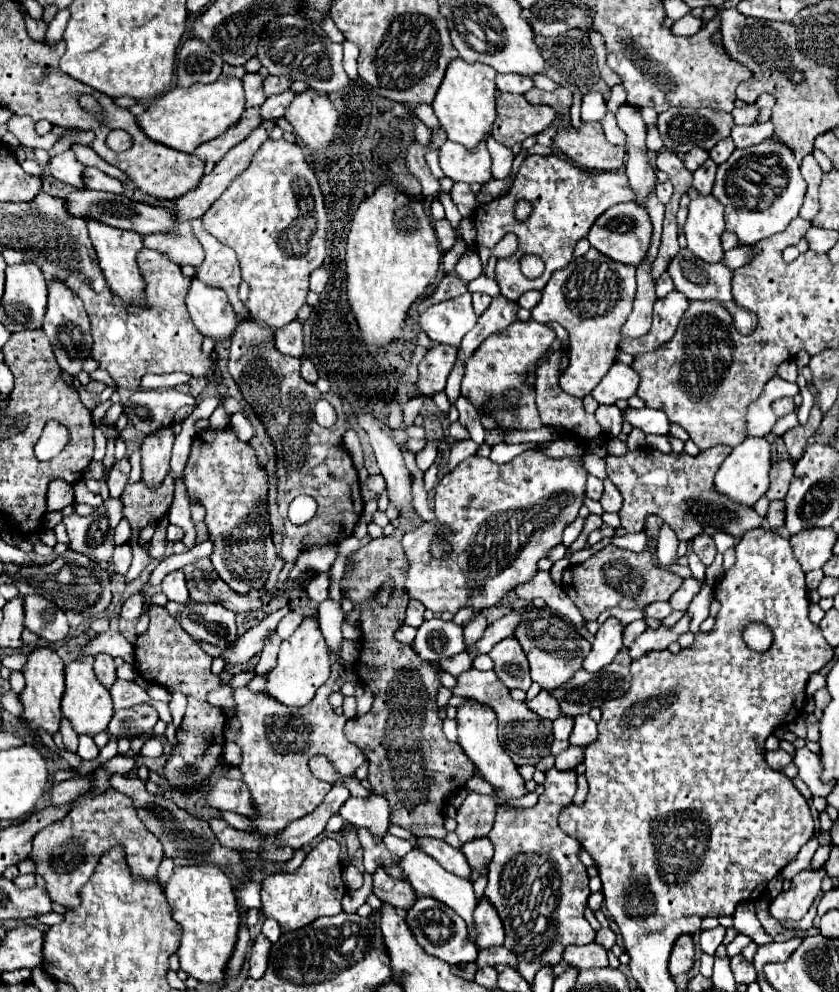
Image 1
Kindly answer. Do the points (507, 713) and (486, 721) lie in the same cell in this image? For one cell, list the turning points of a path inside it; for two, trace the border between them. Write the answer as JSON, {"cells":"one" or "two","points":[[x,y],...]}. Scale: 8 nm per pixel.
{"cells":"two","points":[[470,699],[480,701],[494,709],[494,712],[497,714],[500,744],[506,751],[506,754],[514,761],[514,764],[519,767]]}

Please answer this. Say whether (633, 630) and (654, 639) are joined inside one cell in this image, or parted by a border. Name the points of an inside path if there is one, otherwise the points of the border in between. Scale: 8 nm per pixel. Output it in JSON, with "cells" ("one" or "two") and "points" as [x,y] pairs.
{"cells":"two","points":[[627,647],[630,647],[634,643],[634,640],[636,640],[636,638],[638,638],[640,634],[643,634],[649,628]]}

